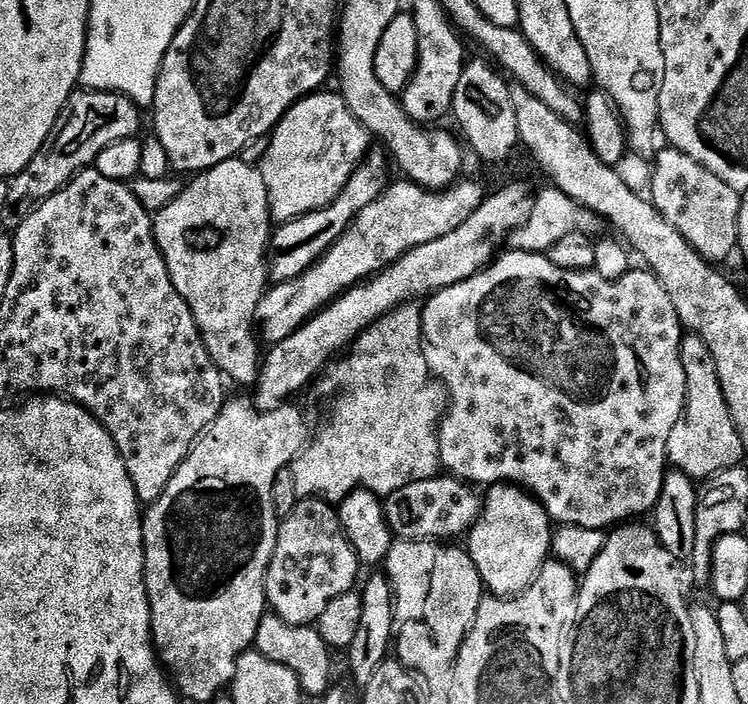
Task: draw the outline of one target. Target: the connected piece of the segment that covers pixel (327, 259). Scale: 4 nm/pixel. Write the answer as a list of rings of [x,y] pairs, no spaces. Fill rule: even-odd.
[[[409,180],[387,185],[384,192],[356,216],[355,222],[340,236],[330,251],[302,276],[298,286],[321,306],[375,272],[384,271],[410,249],[443,240],[458,226],[466,223],[483,202],[486,190],[476,182],[459,181],[442,193],[435,194]]]

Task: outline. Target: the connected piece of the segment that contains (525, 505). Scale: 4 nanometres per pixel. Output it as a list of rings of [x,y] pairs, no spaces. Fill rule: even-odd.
[[[492,486],[487,489],[488,497],[482,500],[480,515],[476,523],[466,533],[466,551],[470,554],[473,562],[492,562],[488,564],[488,570],[478,570],[485,589],[489,593],[501,598],[516,595],[523,592],[525,588],[535,579],[541,565],[543,565],[552,551],[552,534],[554,531],[553,521],[549,520],[548,513],[535,496],[527,493],[522,488],[515,486]]]

